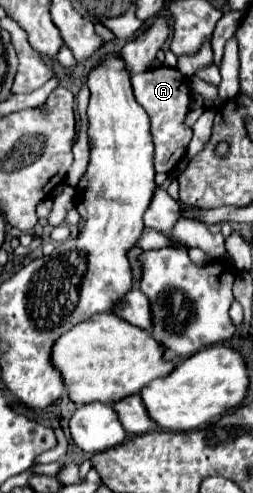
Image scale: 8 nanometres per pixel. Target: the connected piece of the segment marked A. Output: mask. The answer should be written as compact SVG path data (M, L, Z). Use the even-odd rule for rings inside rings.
M153 67L137 77L131 77L133 93L139 105L151 119L151 137L155 143L155 171L171 173L183 161L193 129L185 125L185 117L191 111L191 87L185 75L173 67Z

